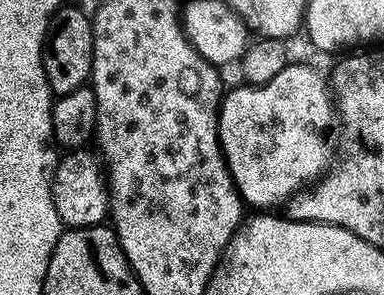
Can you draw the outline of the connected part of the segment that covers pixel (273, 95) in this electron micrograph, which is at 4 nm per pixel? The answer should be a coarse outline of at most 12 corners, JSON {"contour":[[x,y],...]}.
{"contour":[[286,65],[220,104],[220,149],[268,212],[333,165],[330,82]]}

